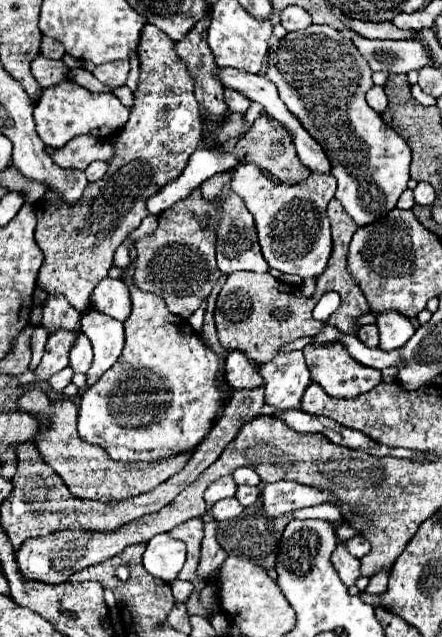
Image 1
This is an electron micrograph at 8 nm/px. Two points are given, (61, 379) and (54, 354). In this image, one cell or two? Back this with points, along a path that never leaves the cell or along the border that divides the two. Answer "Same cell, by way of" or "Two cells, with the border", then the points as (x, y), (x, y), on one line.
Two cells, with the border (49, 382), (51, 376), (54, 376), (57, 372), (63, 370), (63, 368), (69, 366)

